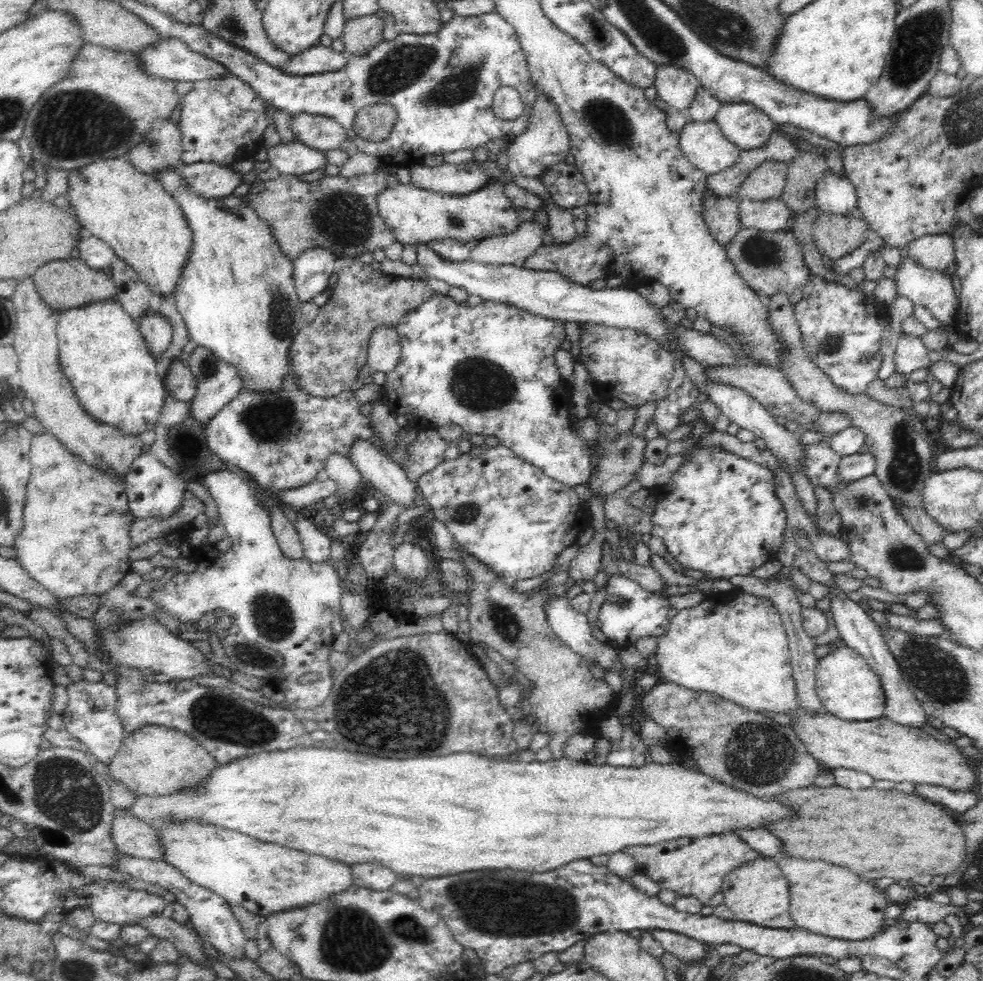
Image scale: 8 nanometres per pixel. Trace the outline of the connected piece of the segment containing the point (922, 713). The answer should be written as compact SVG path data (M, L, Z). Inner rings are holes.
M835 581L833 582L833 586L830 587L830 594L833 595L830 612L834 618L833 622L836 625L836 629L840 632L838 638L842 638L847 647L862 655L866 659L868 667L881 680L886 697L885 716L902 726L910 726L911 728L921 730L928 723L928 718L925 717L927 712L921 705L921 702L914 696L906 681L904 681L898 662L892 655L881 629L858 603L846 598L846 594L836 585Z

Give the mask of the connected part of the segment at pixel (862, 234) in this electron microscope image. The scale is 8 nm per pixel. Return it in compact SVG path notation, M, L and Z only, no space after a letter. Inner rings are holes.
M821 213L813 228L813 240L823 257L836 261L867 240L868 223L858 214Z

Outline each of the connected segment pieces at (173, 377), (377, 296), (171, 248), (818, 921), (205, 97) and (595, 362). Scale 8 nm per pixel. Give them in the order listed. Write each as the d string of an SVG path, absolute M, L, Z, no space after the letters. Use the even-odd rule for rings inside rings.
M176 359L166 370L163 378L164 388L182 402L192 402L197 394L197 382L185 361Z
M358 259L341 261L338 274L338 282L328 302L319 308L311 323L305 323L288 347L286 384L296 385L322 399L337 396L358 378L358 372L367 364L372 330L382 324L397 326L402 316L416 310L435 292L426 280L388 275Z
M121 157L91 163L68 171L65 196L82 230L106 242L156 295L174 294L182 267L192 250L192 233L178 201L159 181L139 172Z
M780 858L776 861L789 882L789 913L794 928L845 941L863 941L880 934L884 910L888 906L884 890L872 882L860 880L860 876L848 868L832 866L822 860Z
M230 72L194 82L192 91L183 96L181 104L182 164L212 162L230 166L233 162L253 158L262 146L264 131L270 126L270 104L247 82Z
M585 323L579 347L579 354L614 354L600 358L577 358L588 369L590 378L594 381L594 391L602 404L608 404L617 398L630 406L639 406L649 401L662 401L671 392L668 384L674 375L677 358L647 334L631 328Z

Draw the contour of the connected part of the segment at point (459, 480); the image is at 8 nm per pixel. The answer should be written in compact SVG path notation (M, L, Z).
M472 445L472 448L467 453L462 453L456 459L445 459L436 466L436 468L423 474L423 476L417 480L417 487L420 488L420 492L422 492L426 503L431 506L433 516L446 524L456 544L467 552L469 556L473 556L480 562L487 564L491 570L495 570L500 575L505 576L510 582L526 580L526 578L536 578L536 576L540 576L544 574L544 572L551 570L557 563L560 552L562 552L564 548L568 548L571 544L575 544L579 534L590 526L590 523L586 519L586 515L590 514L590 511L588 507L581 502L578 494L572 487L566 486L546 476L545 472L537 466L518 458L507 446L497 445L490 448L486 445Z

